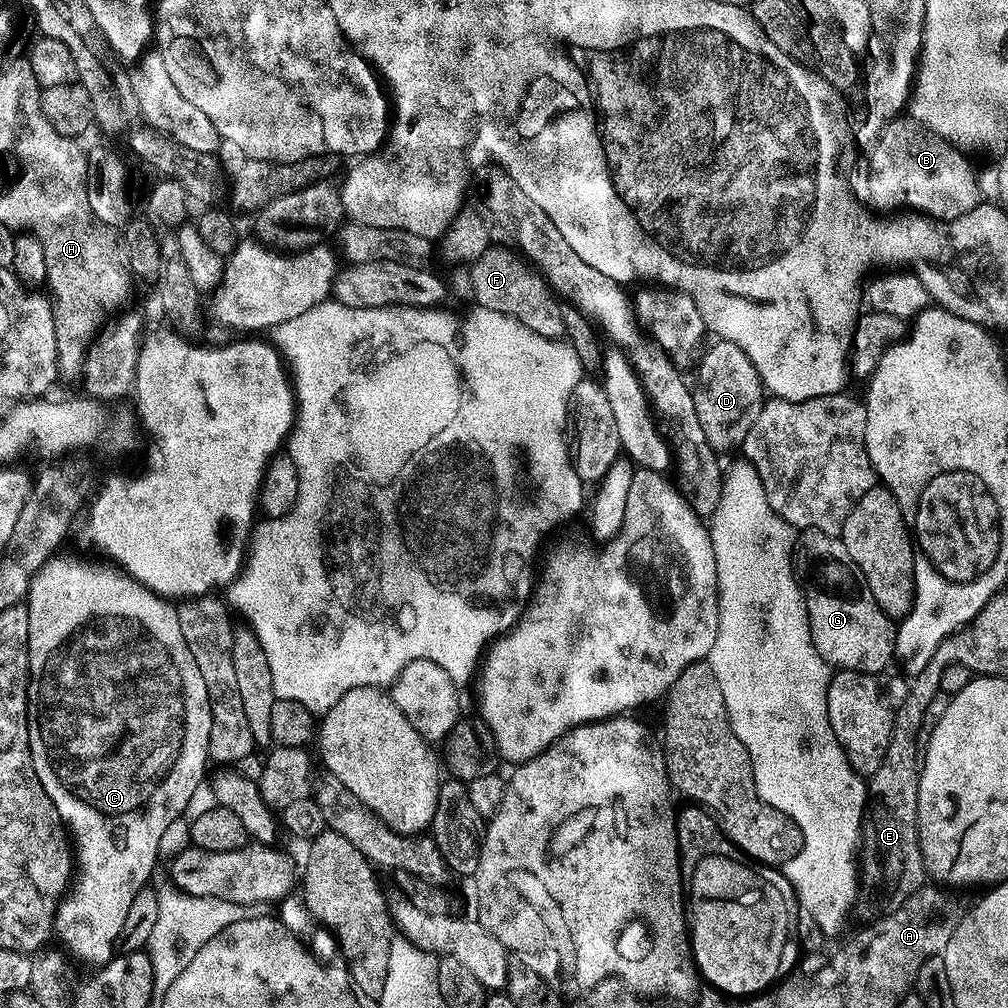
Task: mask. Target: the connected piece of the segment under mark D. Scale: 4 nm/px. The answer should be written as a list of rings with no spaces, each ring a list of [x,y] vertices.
[[[725,340],[712,342],[708,353],[701,358],[700,369],[696,372],[696,388],[694,384],[691,394],[694,421],[696,420],[697,426],[700,427],[705,442],[716,452],[728,452],[731,448],[739,449],[743,445],[746,434],[750,430],[754,418],[758,418],[760,406],[766,399],[766,389],[760,383],[760,376],[754,370],[750,358],[746,358],[746,354],[742,354],[742,350],[738,350],[738,346]]]

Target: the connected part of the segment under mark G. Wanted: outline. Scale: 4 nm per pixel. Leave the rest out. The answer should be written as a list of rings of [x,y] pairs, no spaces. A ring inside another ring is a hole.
[[[813,528],[801,531],[792,545],[792,570],[806,602],[812,645],[826,663],[836,670],[869,674],[880,674],[888,663],[893,663],[896,628],[888,625],[891,624],[890,617],[881,610],[878,602],[874,602],[840,539]]]

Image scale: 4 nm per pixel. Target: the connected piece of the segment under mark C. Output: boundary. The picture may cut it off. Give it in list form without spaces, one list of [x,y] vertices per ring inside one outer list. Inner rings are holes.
[[[59,556],[49,558],[36,570],[35,575],[29,582],[28,595],[26,597],[26,607],[28,610],[28,745],[30,746],[30,754],[34,762],[34,774],[42,786],[42,790],[46,790],[50,802],[54,802],[54,806],[58,810],[61,820],[64,821],[70,833],[71,843],[74,845],[75,859],[78,861],[78,879],[69,887],[64,899],[56,907],[56,918],[54,921],[55,935],[57,937],[60,935],[60,940],[65,945],[60,944],[76,960],[78,958],[85,960],[88,964],[96,964],[92,966],[103,966],[109,960],[113,959],[114,949],[117,947],[120,935],[122,934],[122,925],[126,922],[126,914],[134,902],[134,894],[138,894],[138,890],[145,888],[149,881],[151,881],[148,879],[151,878],[152,871],[156,868],[156,860],[158,861],[158,857],[160,856],[158,841],[162,839],[162,833],[165,832],[166,826],[170,826],[170,822],[174,822],[183,817],[184,811],[186,810],[186,802],[194,795],[194,790],[198,790],[198,786],[205,783],[206,776],[204,776],[204,767],[209,767],[210,764],[208,743],[210,742],[210,730],[212,729],[212,711],[210,710],[210,698],[206,690],[206,682],[202,679],[202,673],[198,670],[198,662],[194,662],[194,654],[190,654],[190,646],[186,646],[186,638],[182,638],[182,626],[178,622],[177,609],[175,607],[171,608],[168,605],[171,603],[165,597],[158,595],[156,592],[152,592],[151,589],[134,579],[134,577],[129,576],[127,572],[121,570],[119,567],[111,566],[112,568],[107,568],[104,564],[87,564],[84,560],[67,560],[66,557]]]

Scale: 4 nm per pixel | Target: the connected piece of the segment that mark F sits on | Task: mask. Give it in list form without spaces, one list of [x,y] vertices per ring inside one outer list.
[[[489,246],[482,255],[472,261],[472,273],[469,274],[468,280],[472,283],[472,296],[477,300],[475,303],[491,312],[506,314],[522,322],[522,326],[530,326],[530,330],[538,334],[555,337],[562,316],[561,313],[552,312],[557,304],[553,293],[544,283],[543,276],[533,271],[511,247],[508,248]]]

